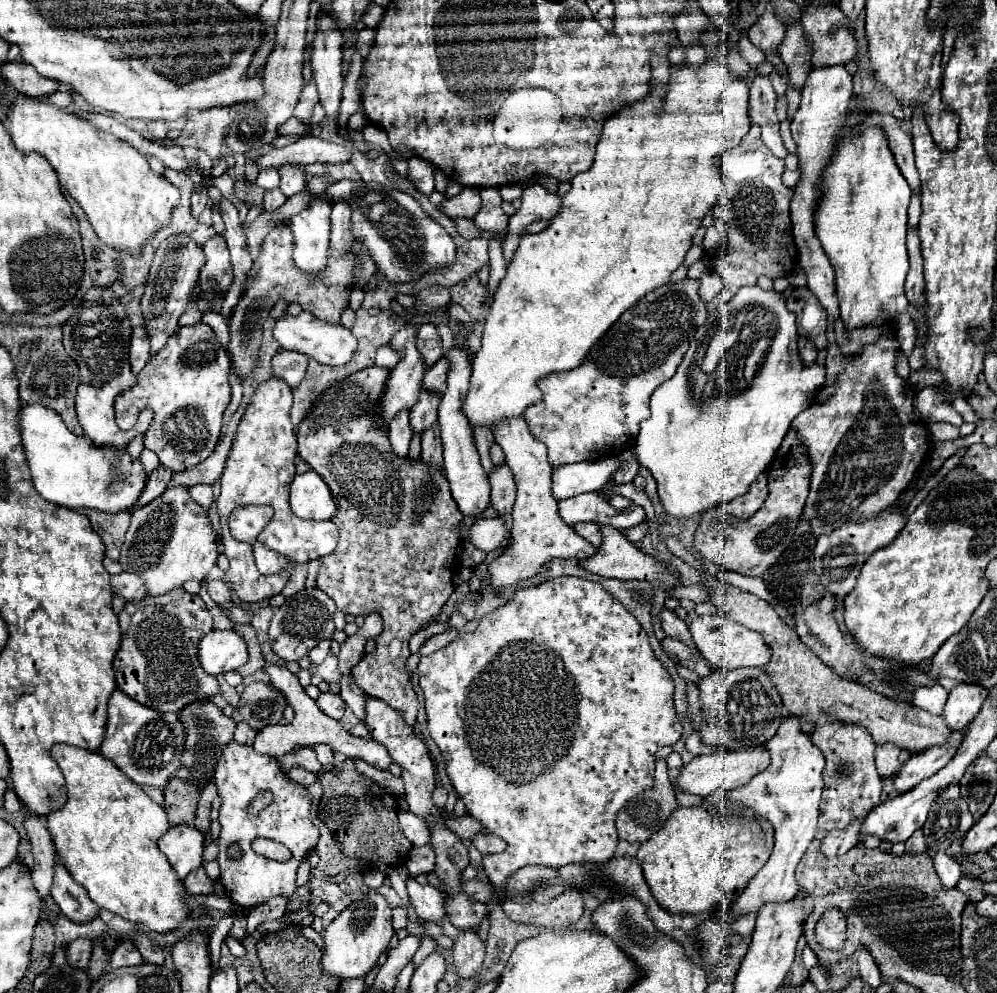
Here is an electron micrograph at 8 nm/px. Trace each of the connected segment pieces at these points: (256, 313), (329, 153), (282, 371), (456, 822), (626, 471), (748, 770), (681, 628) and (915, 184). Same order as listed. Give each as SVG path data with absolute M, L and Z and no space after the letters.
M274 226L268 236L262 242L260 256L252 264L252 270L246 278L244 294L232 312L228 326L230 326L230 358L240 378L248 378L250 372L256 366L256 352L262 342L262 322L268 318L270 310L276 306L276 302L284 300L286 304L300 304L302 310L312 312L318 320L338 324L342 312L346 310L350 302L350 292L354 288L354 268L356 268L356 254L354 250L338 252L328 250L328 264L322 270L322 276L318 280L306 280L302 272L298 272L294 260L292 260L292 230L288 226Z
M302 136L294 144L284 146L284 148L272 148L268 154L258 158L260 170L266 168L280 168L284 164L296 164L296 166L306 166L314 162L330 162L330 164L342 164L352 158L352 148L344 144L332 144L324 138L316 136Z
M282 350L274 356L272 360L272 370L276 378L282 378L290 388L298 386L300 380L304 378L308 368L308 358L304 354L298 352L290 352L290 350Z
M464 814L464 816L460 816L460 818L448 818L446 824L448 824L448 828L450 828L452 832L456 832L460 838L472 840L476 834L486 834L486 830L480 826L480 820L476 820L476 818L470 816L470 814Z
M626 450L626 452L622 452L622 456L618 456L618 460L622 460L622 468L618 468L618 472L612 476L612 480L616 484L632 482L634 476L638 474L638 466L640 466L640 464L634 464L634 452Z
M766 746L742 748L742 750L718 750L714 754L696 756L688 766L682 768L682 774L674 782L674 790L684 790L696 796L708 796L716 790L734 790L750 782L756 774L760 774L770 764L770 752Z
M662 608L658 612L658 620L660 620L660 626L662 630L666 632L666 636L672 636L672 638L680 638L682 642L686 644L692 644L692 636L688 632L688 626L684 624L684 620L680 620L674 610L668 610L668 608Z
M872 112L866 122L862 124L862 128L866 126L880 126L886 132L886 138L890 142L890 150L896 156L896 164L902 172L902 176L908 180L912 192L920 190L920 178L918 178L918 170L914 164L914 146L912 146L912 136L902 130L900 122L890 116L890 114L878 114Z

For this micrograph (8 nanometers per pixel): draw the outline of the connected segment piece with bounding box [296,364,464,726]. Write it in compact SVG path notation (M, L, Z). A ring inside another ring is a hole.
M374 364L330 386L300 422L296 438L298 456L322 476L334 496L334 504L338 504L338 512L332 516L340 532L338 546L330 556L320 558L316 584L344 614L366 616L370 612L378 612L384 620L384 630L376 638L376 650L362 656L362 660L352 668L352 678L364 694L384 700L402 714L408 726L412 726L416 722L418 698L406 670L406 658L410 656L408 640L442 612L454 590L452 580L460 566L460 526L464 516L452 502L448 480L440 468L430 468L422 458L410 460L408 456L394 456L388 432L378 416L378 400L382 400L382 384L386 384L388 374L390 368Z

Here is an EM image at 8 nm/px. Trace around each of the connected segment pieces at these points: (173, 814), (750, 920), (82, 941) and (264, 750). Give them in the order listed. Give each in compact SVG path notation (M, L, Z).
M172 778L164 788L164 808L168 814L170 826L192 824L196 816L200 790L192 780Z
M747 914L743 916L739 916L738 918L729 921L730 926L734 928L734 932L738 932L740 936L750 936L752 932L754 932L756 915L755 914Z
M78 938L68 946L66 958L72 966L76 968L86 968L90 964L90 956L94 950L94 940L92 938Z
M264 664L264 668L268 670L270 674L270 682L286 696L288 704L294 708L296 716L294 720L287 725L276 724L266 727L266 734L258 734L256 736L256 742L254 742L254 750L260 752L260 754L270 754L270 756L282 756L282 754L288 754L294 746L314 746L314 744L328 744L332 746L336 752L342 752L346 754L348 758L358 758L358 760L364 760L368 762L370 766L378 768L378 770L388 770L390 766L390 754L388 750L384 748L384 744L378 744L376 740L364 740L364 738L356 738L352 736L350 732L344 730L344 726L334 720L334 718L328 718L326 714L320 712L320 708L316 706L316 702L312 698L306 696L304 688L298 684L298 678L288 670L288 668L282 668L278 664Z

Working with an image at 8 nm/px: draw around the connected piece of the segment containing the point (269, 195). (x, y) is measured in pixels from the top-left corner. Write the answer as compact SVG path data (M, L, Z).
M278 188L264 194L264 210L266 212L272 212L272 210L280 208L284 202L286 202L286 196L282 196L282 192Z

